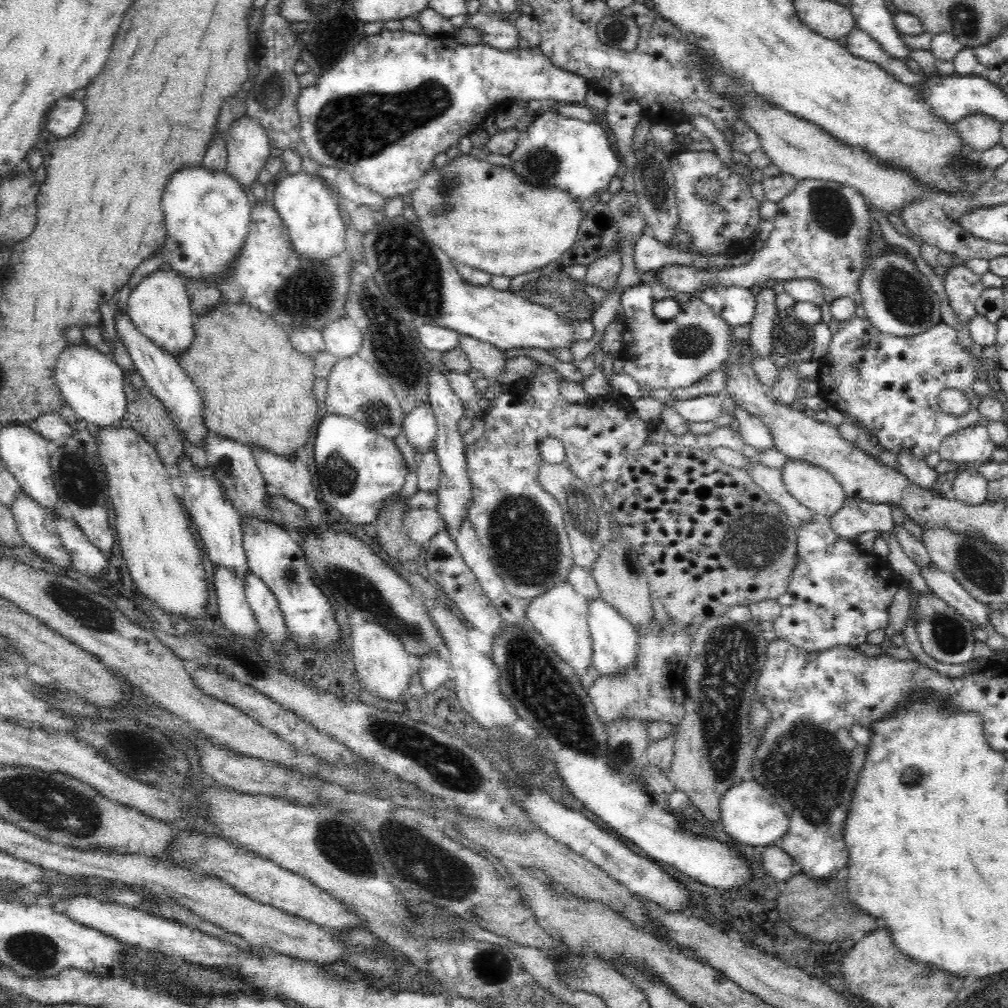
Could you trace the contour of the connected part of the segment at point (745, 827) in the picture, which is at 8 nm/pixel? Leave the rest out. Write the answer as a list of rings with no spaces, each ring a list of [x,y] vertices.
[[[754,778],[742,780],[728,792],[724,792],[720,800],[720,816],[722,816],[722,830],[728,832],[734,842],[742,842],[748,846],[764,846],[764,844],[776,844],[788,834],[790,818],[782,810],[782,806],[772,798],[766,788],[762,788]]]

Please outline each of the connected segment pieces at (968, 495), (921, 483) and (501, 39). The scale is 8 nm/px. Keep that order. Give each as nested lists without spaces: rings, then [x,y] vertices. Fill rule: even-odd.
[[[976,466],[960,468],[952,490],[954,492],[950,496],[956,498],[958,502],[964,502],[970,506],[980,506],[980,504],[988,502],[988,482],[976,470]]]
[[[898,452],[896,456],[898,460],[898,472],[904,474],[912,484],[916,484],[918,488],[924,488],[926,492],[936,492],[936,482],[938,482],[938,472],[928,468],[926,460],[918,460],[916,456],[912,456],[910,452]]]
[[[494,10],[492,14],[484,14],[484,12],[478,12],[474,14],[466,26],[470,28],[480,28],[482,30],[482,42],[496,48],[496,50],[514,50],[518,48],[518,38],[520,38],[520,32],[516,30],[514,22],[510,20],[500,20],[502,18],[502,12]]]

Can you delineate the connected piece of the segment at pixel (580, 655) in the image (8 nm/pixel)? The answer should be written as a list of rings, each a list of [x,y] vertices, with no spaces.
[[[570,582],[558,584],[550,592],[526,602],[526,620],[534,624],[536,632],[556,652],[556,656],[572,668],[576,678],[582,678],[582,674],[592,666],[594,646],[592,646],[592,632],[588,626],[588,614],[590,614],[590,602],[586,602],[586,598],[578,594]]]

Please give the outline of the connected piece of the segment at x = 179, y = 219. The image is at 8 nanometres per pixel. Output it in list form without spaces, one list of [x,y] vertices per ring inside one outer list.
[[[182,168],[174,172],[162,196],[166,220],[166,244],[162,254],[178,278],[200,284],[218,284],[234,270],[234,264],[246,244],[252,224],[252,204],[242,186],[226,172],[200,168]]]

